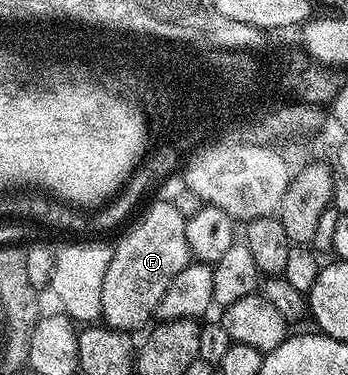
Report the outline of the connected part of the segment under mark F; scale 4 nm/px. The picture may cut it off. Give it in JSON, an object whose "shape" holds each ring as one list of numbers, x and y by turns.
{"shape":[[174,201,155,202,136,222,135,220,136,218,123,230,128,229,120,236,119,243,114,243,111,263,105,272,105,284,101,290,101,318,112,330,136,332,135,330,141,329,151,317,154,319,161,304,161,296,165,296,167,289,175,282,177,272,181,272,181,268,193,261,189,240,185,238,187,220,181,216,181,212,177,212]]}

